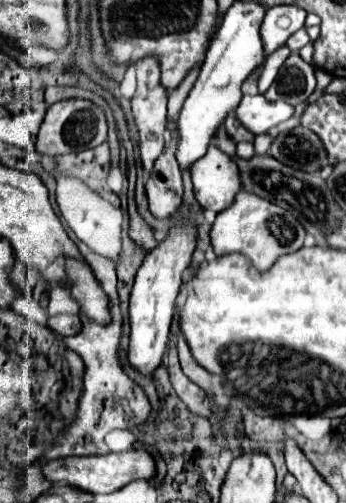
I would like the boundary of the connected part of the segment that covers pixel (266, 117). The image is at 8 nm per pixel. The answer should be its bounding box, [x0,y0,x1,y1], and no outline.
[237,95,293,135]

